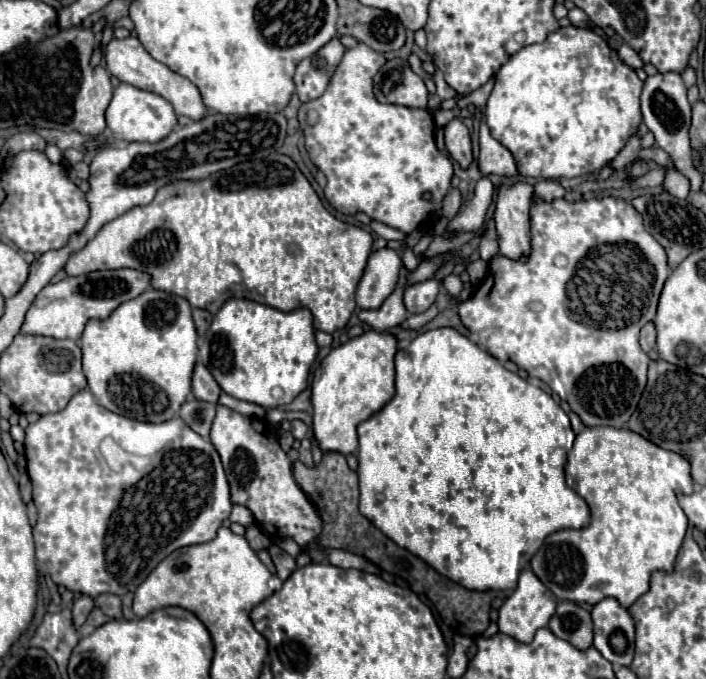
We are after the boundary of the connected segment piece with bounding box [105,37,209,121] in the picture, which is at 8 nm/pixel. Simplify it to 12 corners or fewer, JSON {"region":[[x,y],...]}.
{"region":[[137,37],[105,47],[111,75],[199,121],[199,89],[155,61]]}

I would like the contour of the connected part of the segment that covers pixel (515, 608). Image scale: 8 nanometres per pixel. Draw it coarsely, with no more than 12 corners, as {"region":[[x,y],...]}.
{"region":[[525,569],[499,609],[499,631],[531,643],[557,597]]}

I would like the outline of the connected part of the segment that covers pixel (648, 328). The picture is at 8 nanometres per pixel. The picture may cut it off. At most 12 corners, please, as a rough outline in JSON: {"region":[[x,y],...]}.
{"region":[[655,325],[641,329],[639,343],[645,353],[655,347]]}

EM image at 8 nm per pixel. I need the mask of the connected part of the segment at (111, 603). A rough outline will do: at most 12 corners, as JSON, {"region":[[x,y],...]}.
{"region":[[109,593],[95,599],[107,617],[123,619],[121,599]]}

